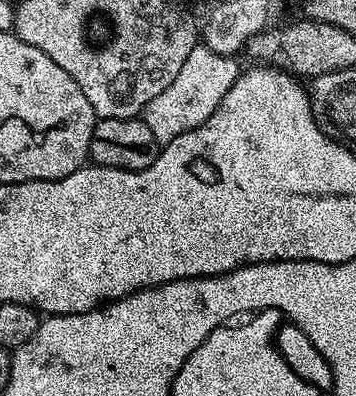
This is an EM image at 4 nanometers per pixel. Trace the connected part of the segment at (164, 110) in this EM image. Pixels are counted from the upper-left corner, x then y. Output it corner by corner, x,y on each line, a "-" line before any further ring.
196,45
190,56
186,56
186,64
182,64
178,76
174,76
166,89
154,96
150,104
146,104
142,115
146,128
150,128
150,132
154,132
154,136
163,144
182,136
182,132
190,132
206,124
206,120
214,116
214,108
222,104
222,96
226,96
226,92
230,92
230,88
234,88
240,79
242,66
236,61
235,57
222,56
206,45

